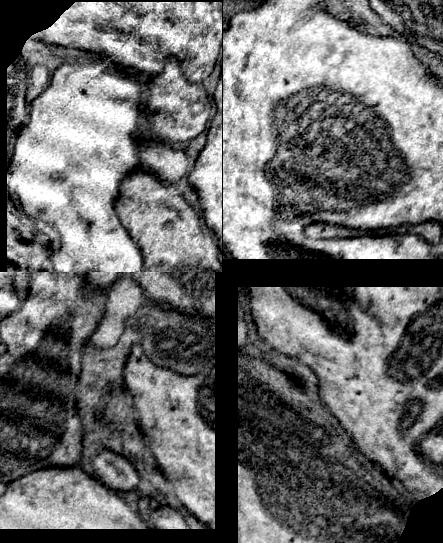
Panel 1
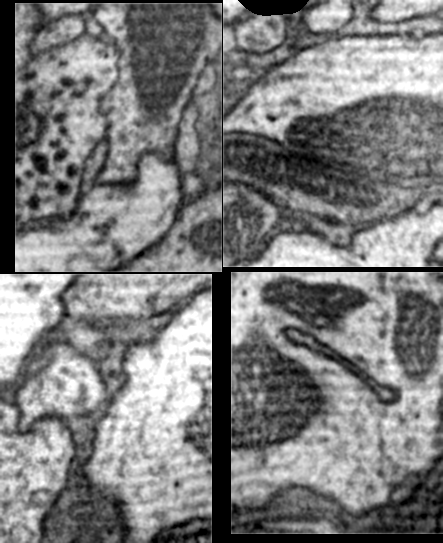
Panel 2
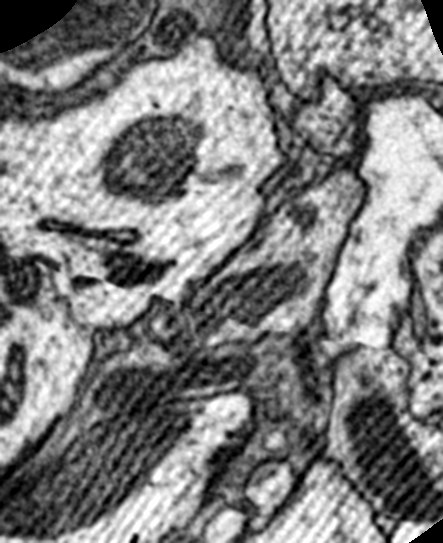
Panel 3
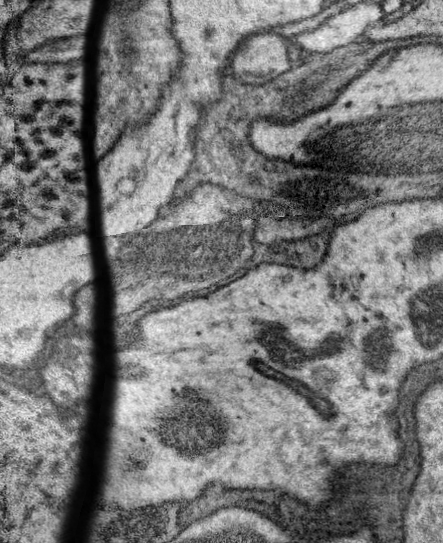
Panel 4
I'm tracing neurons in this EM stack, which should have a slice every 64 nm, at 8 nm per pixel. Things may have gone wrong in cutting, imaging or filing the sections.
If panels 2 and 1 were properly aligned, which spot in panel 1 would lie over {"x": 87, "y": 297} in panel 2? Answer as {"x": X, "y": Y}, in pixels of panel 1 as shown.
{"x": 137, "y": 189}

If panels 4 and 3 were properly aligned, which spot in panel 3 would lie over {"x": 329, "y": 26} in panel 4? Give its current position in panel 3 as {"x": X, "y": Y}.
{"x": 232, "y": 533}

